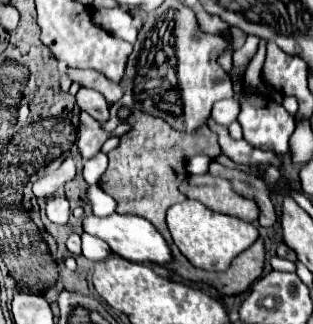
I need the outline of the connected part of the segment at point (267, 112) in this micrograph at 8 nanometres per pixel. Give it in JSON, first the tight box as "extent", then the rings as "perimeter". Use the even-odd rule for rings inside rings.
{"extent":[234,75,294,155],"perimeter":[[[240,75],[234,77],[234,93],[242,101],[238,115],[240,125],[244,123],[244,139],[276,155],[288,153],[288,139],[294,133],[294,119],[270,97],[248,95]]]}

